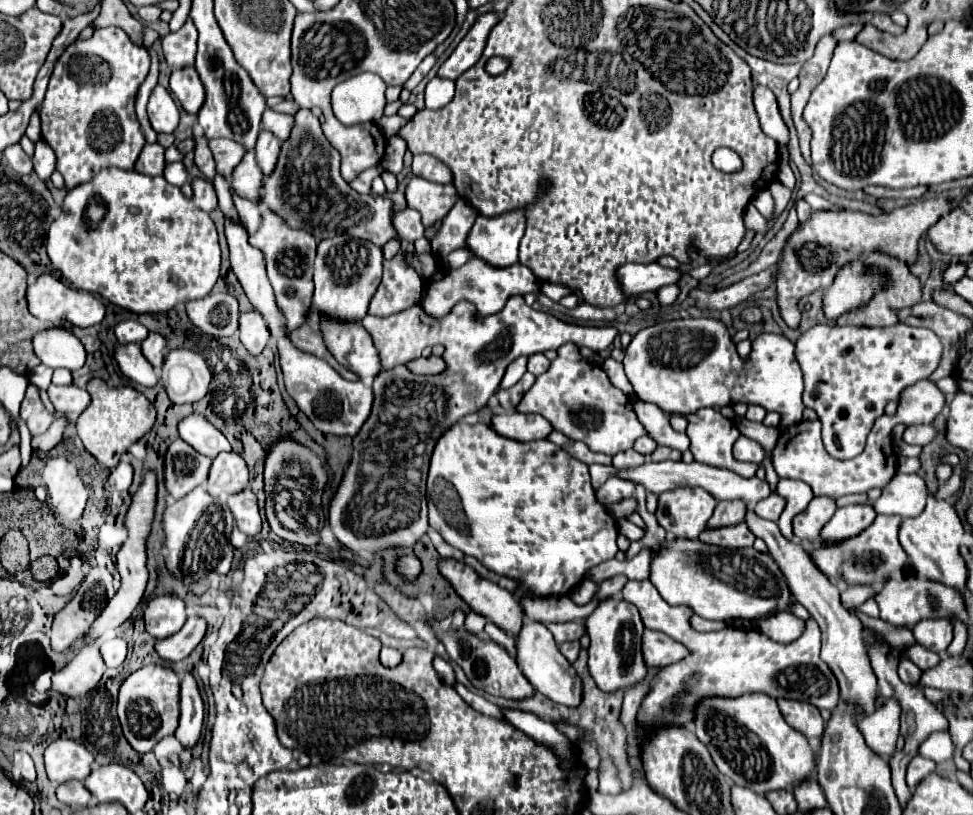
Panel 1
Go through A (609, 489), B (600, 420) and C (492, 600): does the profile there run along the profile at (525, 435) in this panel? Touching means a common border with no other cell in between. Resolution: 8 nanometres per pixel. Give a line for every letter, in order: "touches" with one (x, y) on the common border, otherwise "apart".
A: apart
B: touches (540, 415)
C: apart

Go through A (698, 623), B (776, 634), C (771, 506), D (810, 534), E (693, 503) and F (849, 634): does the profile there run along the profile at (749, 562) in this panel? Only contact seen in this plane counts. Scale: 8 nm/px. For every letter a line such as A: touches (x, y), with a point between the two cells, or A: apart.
A: touches (709, 619)
B: touches (771, 615)
C: apart
D: apart
E: touches (682, 538)
F: touches (782, 573)

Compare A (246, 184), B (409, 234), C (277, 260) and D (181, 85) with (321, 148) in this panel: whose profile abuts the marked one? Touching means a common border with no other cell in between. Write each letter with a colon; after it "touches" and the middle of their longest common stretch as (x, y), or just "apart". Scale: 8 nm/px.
A: touches (260, 188)
B: touches (392, 224)
C: touches (288, 224)
D: apart

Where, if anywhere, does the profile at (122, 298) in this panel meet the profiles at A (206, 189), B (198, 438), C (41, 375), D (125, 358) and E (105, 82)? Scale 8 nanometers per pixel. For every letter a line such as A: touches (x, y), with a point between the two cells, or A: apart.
A: touches (199, 207)
B: apart
C: apart
D: apart
E: touches (98, 172)

